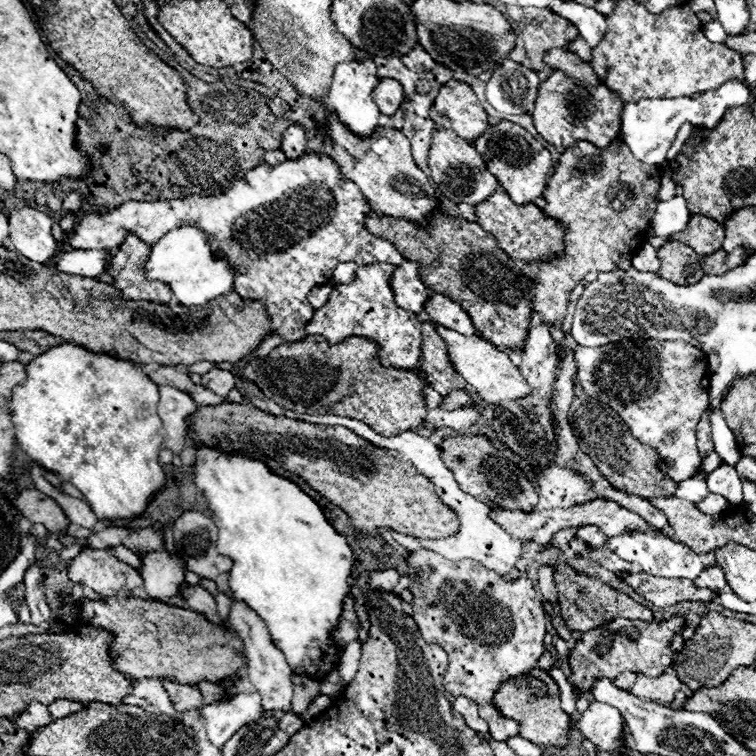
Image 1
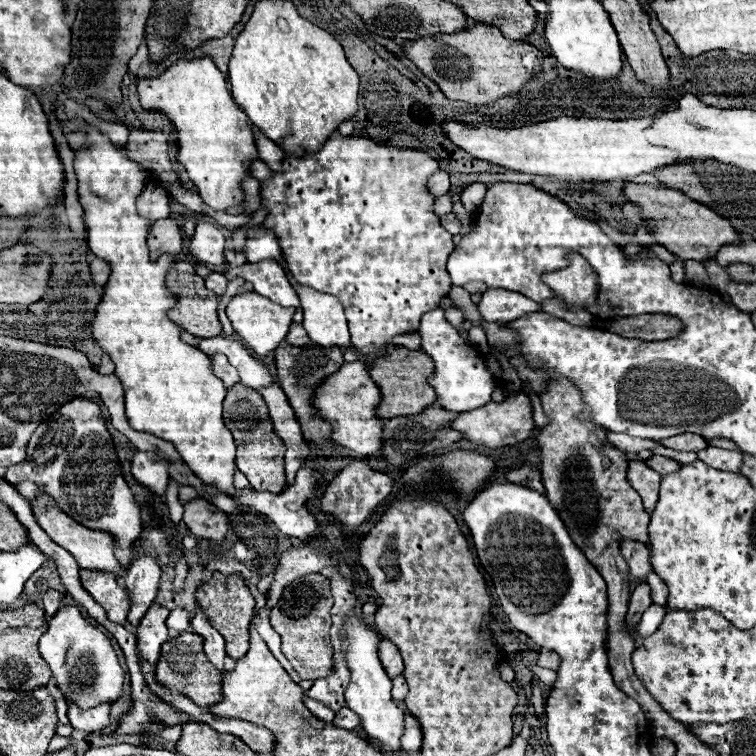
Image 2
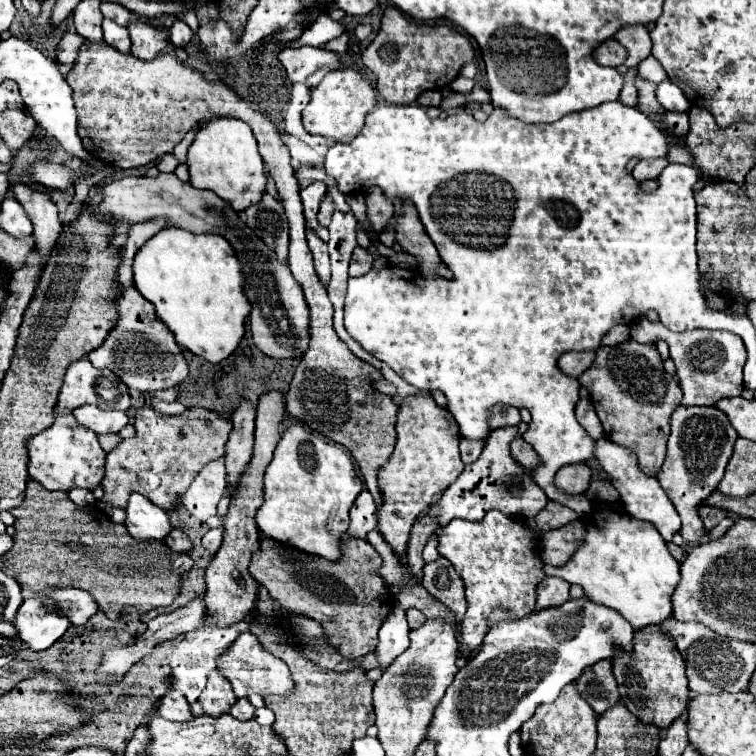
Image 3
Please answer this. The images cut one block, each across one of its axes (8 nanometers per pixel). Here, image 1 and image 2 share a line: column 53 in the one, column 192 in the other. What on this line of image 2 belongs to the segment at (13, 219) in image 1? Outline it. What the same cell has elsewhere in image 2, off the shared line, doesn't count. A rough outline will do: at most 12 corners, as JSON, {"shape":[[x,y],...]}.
{"shape":[[204,220],[194,222],[188,252],[200,264],[224,262],[224,234]]}

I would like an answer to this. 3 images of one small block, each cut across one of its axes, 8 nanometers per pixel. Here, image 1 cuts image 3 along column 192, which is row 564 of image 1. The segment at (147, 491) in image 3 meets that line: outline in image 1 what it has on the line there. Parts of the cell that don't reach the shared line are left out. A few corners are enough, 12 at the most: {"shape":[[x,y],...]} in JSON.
{"shape":[[408,552],[412,610],[448,654],[444,688],[498,742],[498,686],[546,652],[530,580]]}

